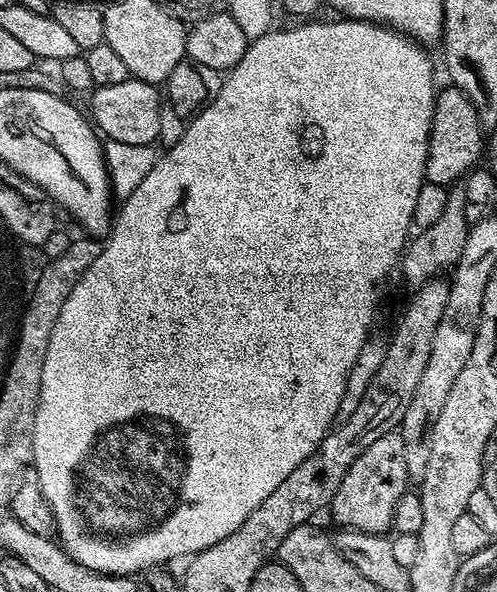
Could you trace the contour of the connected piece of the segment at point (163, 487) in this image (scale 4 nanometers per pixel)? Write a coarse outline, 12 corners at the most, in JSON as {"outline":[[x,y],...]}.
{"outline":[[249,41],[48,338],[57,543],[136,574],[320,446],[436,87]]}

